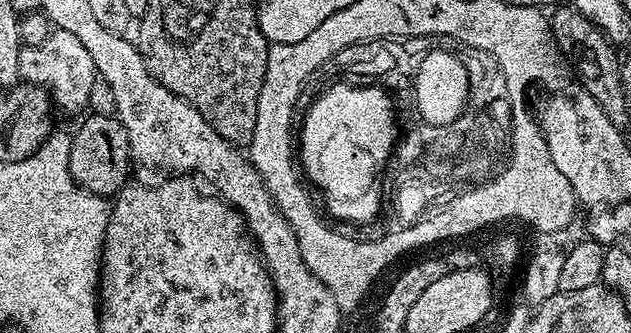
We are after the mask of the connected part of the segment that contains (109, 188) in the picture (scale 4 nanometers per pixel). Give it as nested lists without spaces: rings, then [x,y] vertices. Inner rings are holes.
[[[86,115],[77,132],[72,133],[71,158],[69,169],[74,182],[85,191],[106,198],[116,197],[121,188],[130,179],[131,157],[129,154],[129,139],[127,130],[116,115],[94,116]]]

